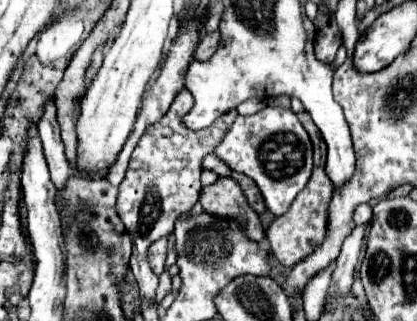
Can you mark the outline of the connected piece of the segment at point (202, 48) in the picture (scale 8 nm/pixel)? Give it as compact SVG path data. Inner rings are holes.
M214 31L214 33L204 33L200 45L198 45L198 51L196 51L196 59L208 59L220 45L220 31Z

